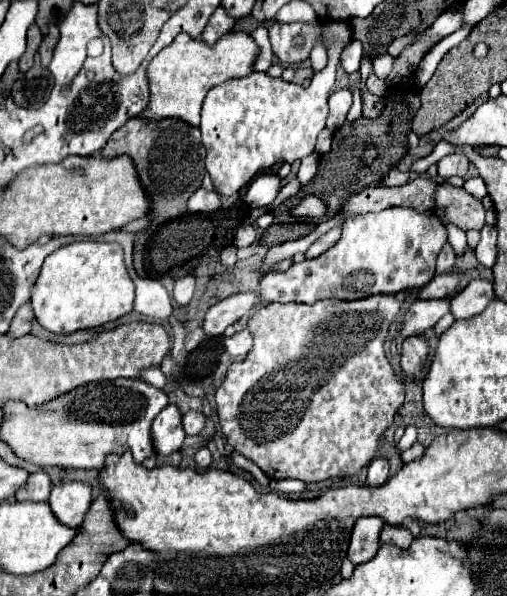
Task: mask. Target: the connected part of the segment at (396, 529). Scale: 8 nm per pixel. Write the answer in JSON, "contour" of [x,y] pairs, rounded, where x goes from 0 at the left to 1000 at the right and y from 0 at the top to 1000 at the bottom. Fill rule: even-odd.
{"contour":[[[761,879],[753,896],[750,896],[753,913],[777,913],[789,919],[805,919],[813,906],[817,906],[817,899],[809,896],[809,889],[789,886],[789,883],[769,883],[769,879]]]}

